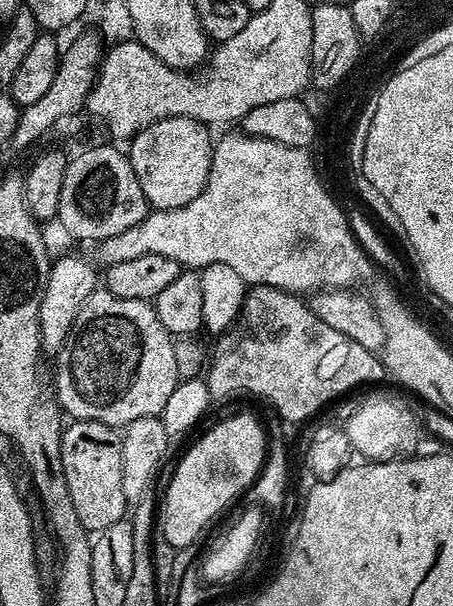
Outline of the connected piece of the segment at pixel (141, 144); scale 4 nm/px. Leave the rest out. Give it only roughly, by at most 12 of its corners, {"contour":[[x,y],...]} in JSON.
{"contour":[[157,120],[130,139],[151,210],[201,196],[213,138],[204,123]]}

